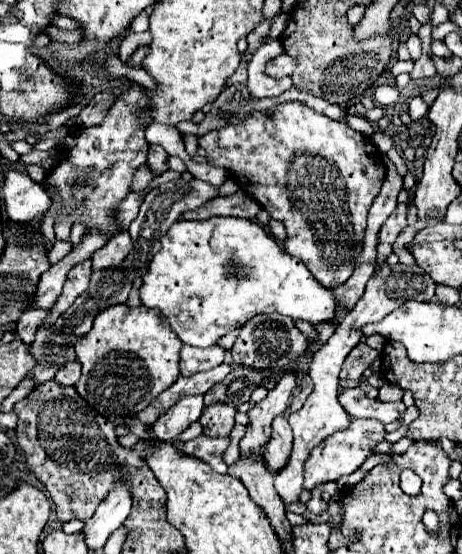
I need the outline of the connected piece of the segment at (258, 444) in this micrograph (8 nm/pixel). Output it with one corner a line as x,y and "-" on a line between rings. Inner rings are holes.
296,372
284,374
282,380
268,392
268,396
248,410
250,424
246,428
244,438
240,440
242,458
248,458
250,454
262,458
262,450
272,434
272,420
288,408
294,386
296,386

